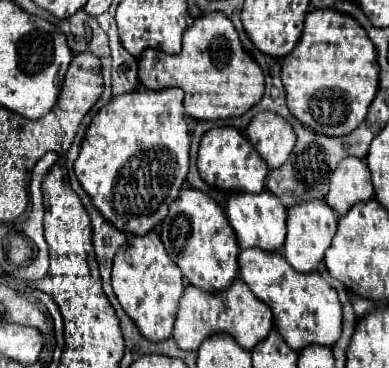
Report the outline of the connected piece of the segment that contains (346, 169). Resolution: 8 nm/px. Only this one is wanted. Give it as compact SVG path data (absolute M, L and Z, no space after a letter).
M345 157L331 177L331 189L325 197L329 207L343 217L355 203L373 199L373 185L365 161L357 157Z

